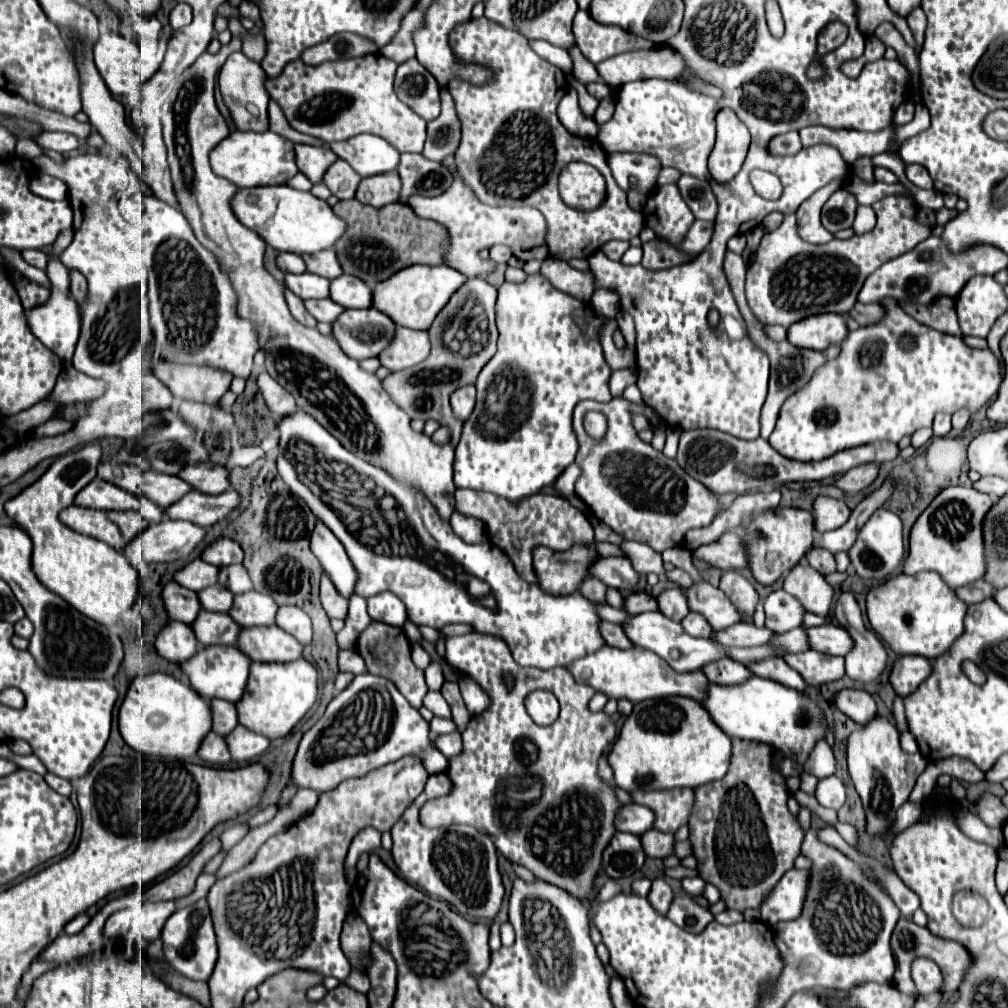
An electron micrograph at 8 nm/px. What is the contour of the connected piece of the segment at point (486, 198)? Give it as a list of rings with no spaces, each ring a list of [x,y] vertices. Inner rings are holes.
[[[486,17],[470,19],[462,25],[458,25],[450,35],[450,45],[456,51],[456,55],[464,61],[482,63],[494,71],[494,79],[482,87],[464,83],[464,81],[450,81],[448,89],[454,97],[456,111],[462,121],[462,143],[456,151],[456,169],[464,183],[474,191],[474,195],[492,207],[504,207],[504,205],[530,205],[536,207],[546,217],[546,245],[550,257],[570,261],[574,257],[588,259],[598,247],[612,239],[630,241],[636,237],[644,227],[644,216],[641,212],[632,209],[626,201],[626,193],[620,191],[616,185],[608,163],[606,163],[606,151],[600,147],[596,139],[584,139],[568,133],[564,125],[556,117],[556,105],[566,93],[566,77],[564,73],[554,67],[552,63],[544,61],[540,55],[536,55],[530,49],[530,43],[524,35],[518,31],[508,31]],[[572,161],[584,161],[592,163],[606,179],[606,197],[598,209],[592,211],[580,211],[574,207],[568,207],[562,203],[562,197],[558,193],[558,175],[562,167],[566,167]]]

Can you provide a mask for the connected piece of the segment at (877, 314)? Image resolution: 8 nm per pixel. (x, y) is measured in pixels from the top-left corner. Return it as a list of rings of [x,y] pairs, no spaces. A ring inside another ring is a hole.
[[[856,303],[854,309],[850,311],[850,317],[854,317],[854,319],[858,321],[858,325],[878,323],[884,315],[886,315],[886,309],[884,309],[884,305],[880,305],[880,303],[870,303],[870,305]]]

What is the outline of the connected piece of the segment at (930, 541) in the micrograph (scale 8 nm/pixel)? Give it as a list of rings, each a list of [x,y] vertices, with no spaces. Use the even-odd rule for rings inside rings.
[[[948,487],[928,505],[928,509],[918,517],[910,533],[910,553],[904,563],[906,575],[916,575],[920,571],[936,571],[952,587],[964,587],[984,577],[984,515],[996,501],[974,489],[974,487]]]

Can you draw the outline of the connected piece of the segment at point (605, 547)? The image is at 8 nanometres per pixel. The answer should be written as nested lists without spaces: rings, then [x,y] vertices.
[[[596,543],[596,549],[602,557],[622,557],[622,555],[626,555],[620,547],[616,547],[612,543]]]

